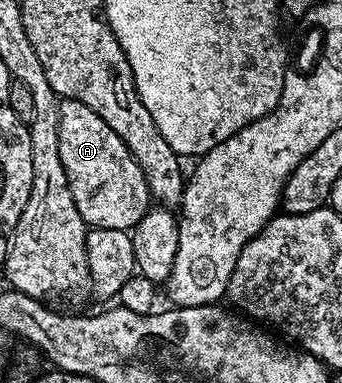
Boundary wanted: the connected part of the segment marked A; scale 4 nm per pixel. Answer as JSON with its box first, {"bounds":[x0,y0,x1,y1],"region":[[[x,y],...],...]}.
{"bounds":[59,99,151,232],"region":[[[61,99],[59,109],[59,161],[63,161],[63,169],[67,173],[67,181],[71,189],[71,197],[75,199],[75,209],[79,209],[79,217],[90,227],[99,229],[119,229],[132,232],[133,226],[145,216],[151,206],[149,186],[143,177],[143,169],[131,157],[127,145],[119,141],[119,133],[99,117],[87,105],[74,99]]]}

